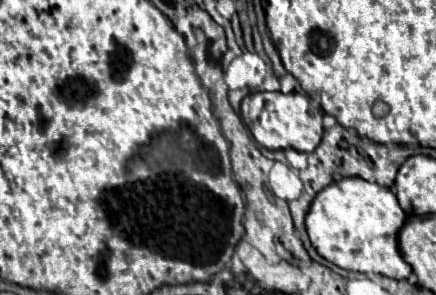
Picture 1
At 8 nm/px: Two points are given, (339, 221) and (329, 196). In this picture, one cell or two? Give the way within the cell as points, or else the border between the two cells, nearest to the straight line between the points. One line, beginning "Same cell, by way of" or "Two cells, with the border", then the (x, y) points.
Same cell, by way of (335, 208)

